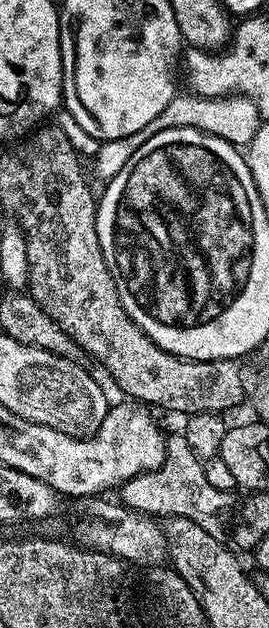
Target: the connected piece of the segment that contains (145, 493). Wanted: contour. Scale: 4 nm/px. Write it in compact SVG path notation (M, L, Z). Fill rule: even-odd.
M184 435L169 436L168 454L164 464L152 473L143 473L133 481L125 481L122 492L124 492L123 504L133 513L153 519L181 517L193 521L198 527L202 527L202 531L214 534L221 532L220 516L230 501L229 494L217 491L207 481L204 461L191 449Z

